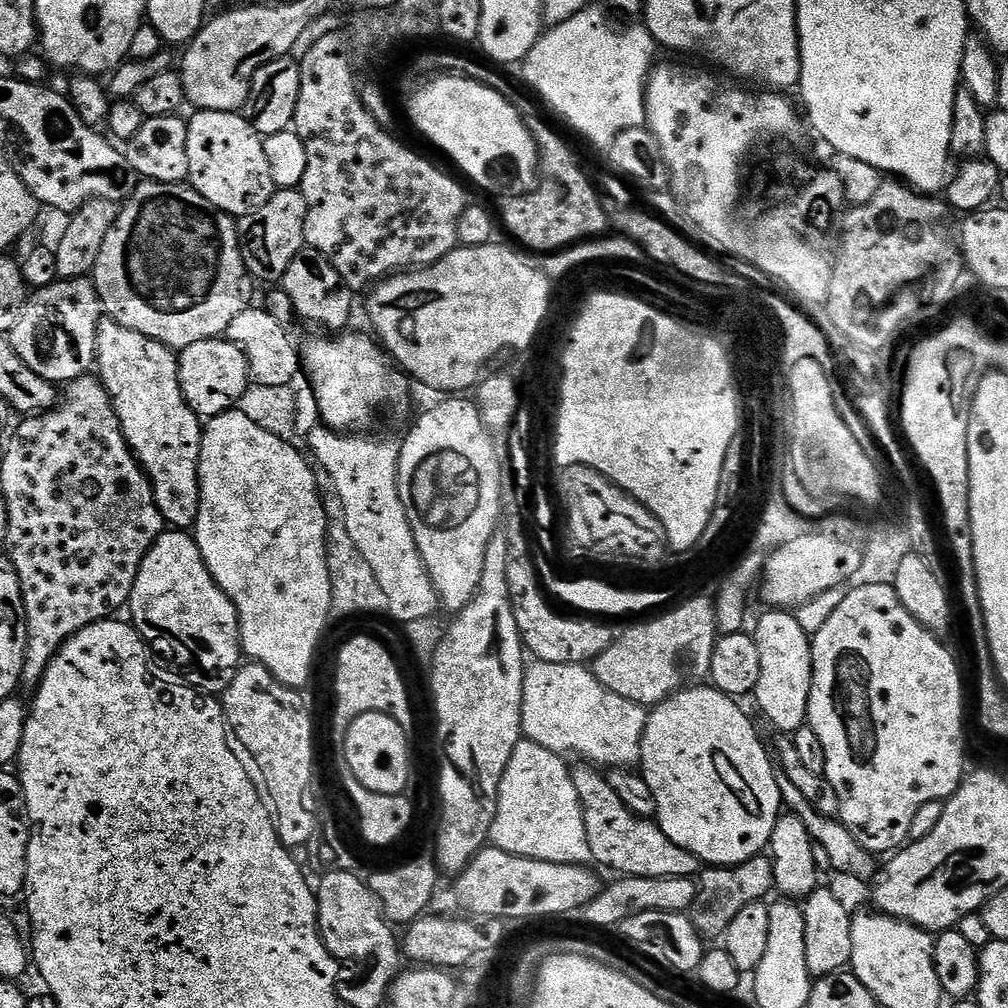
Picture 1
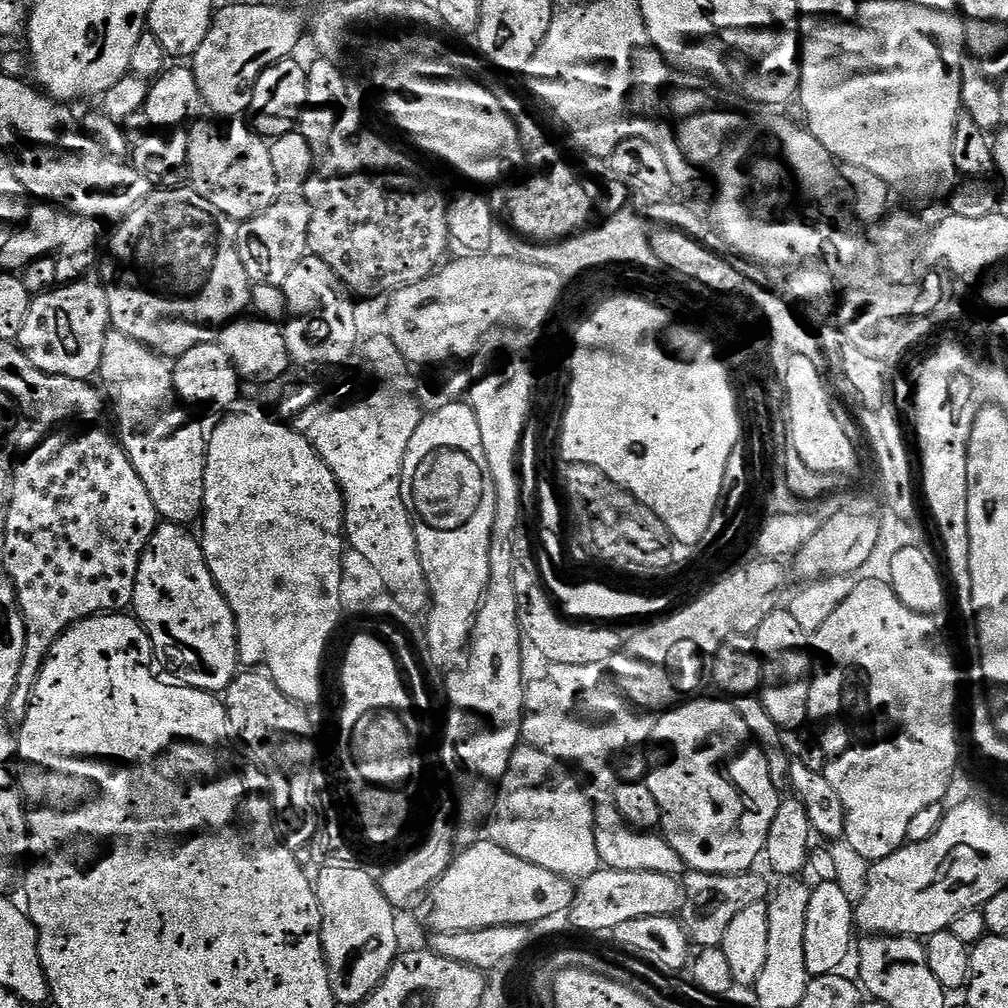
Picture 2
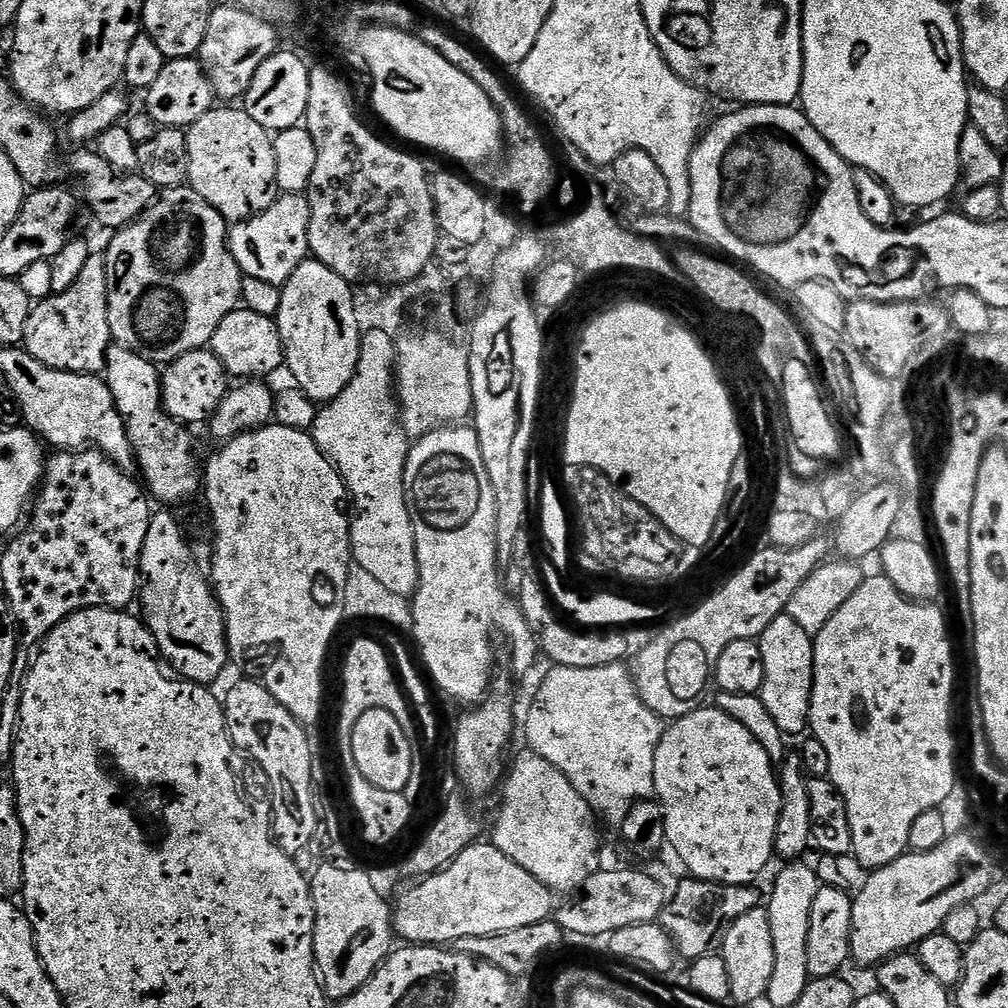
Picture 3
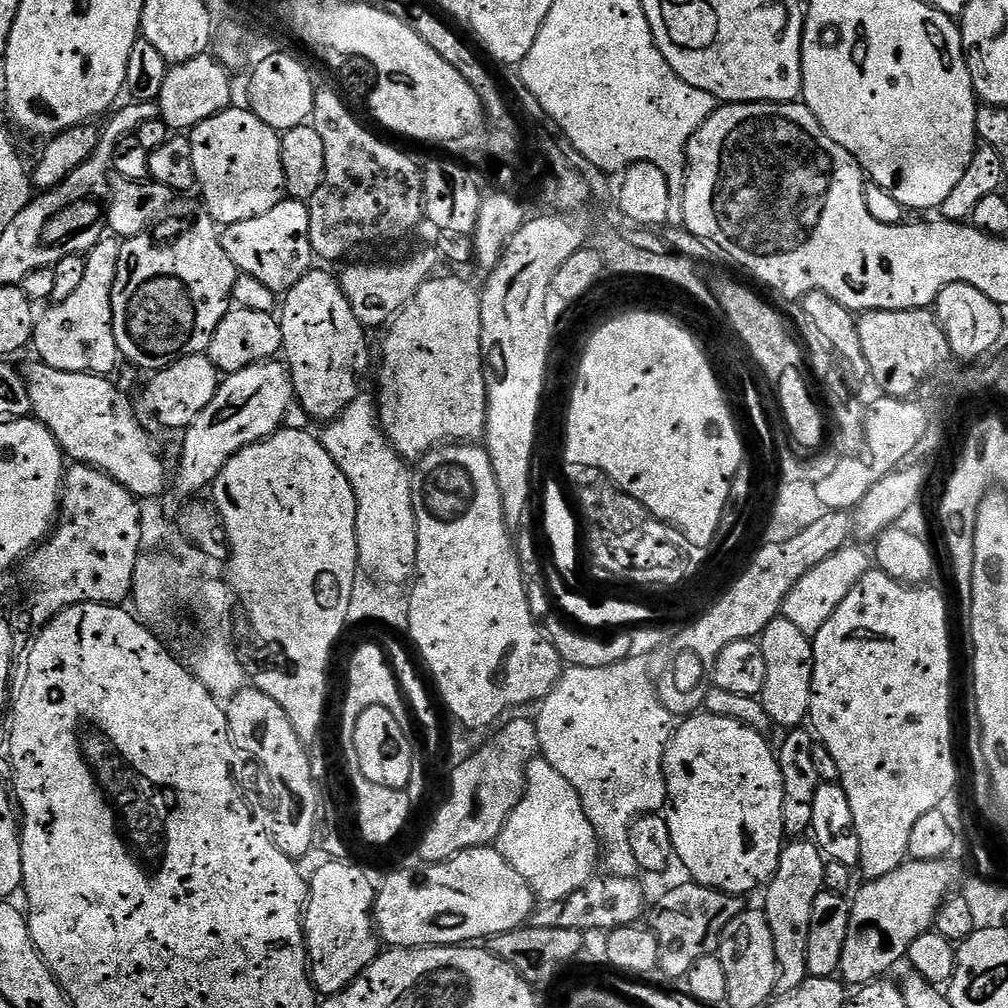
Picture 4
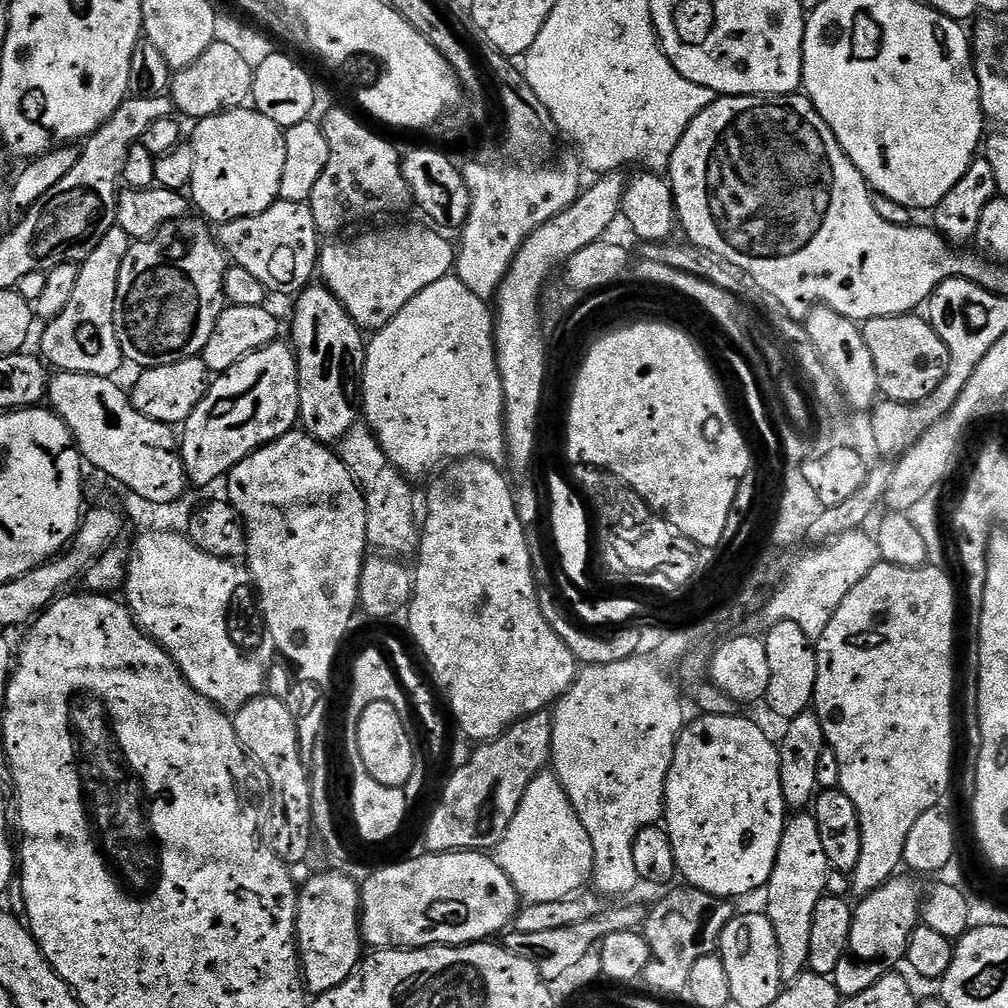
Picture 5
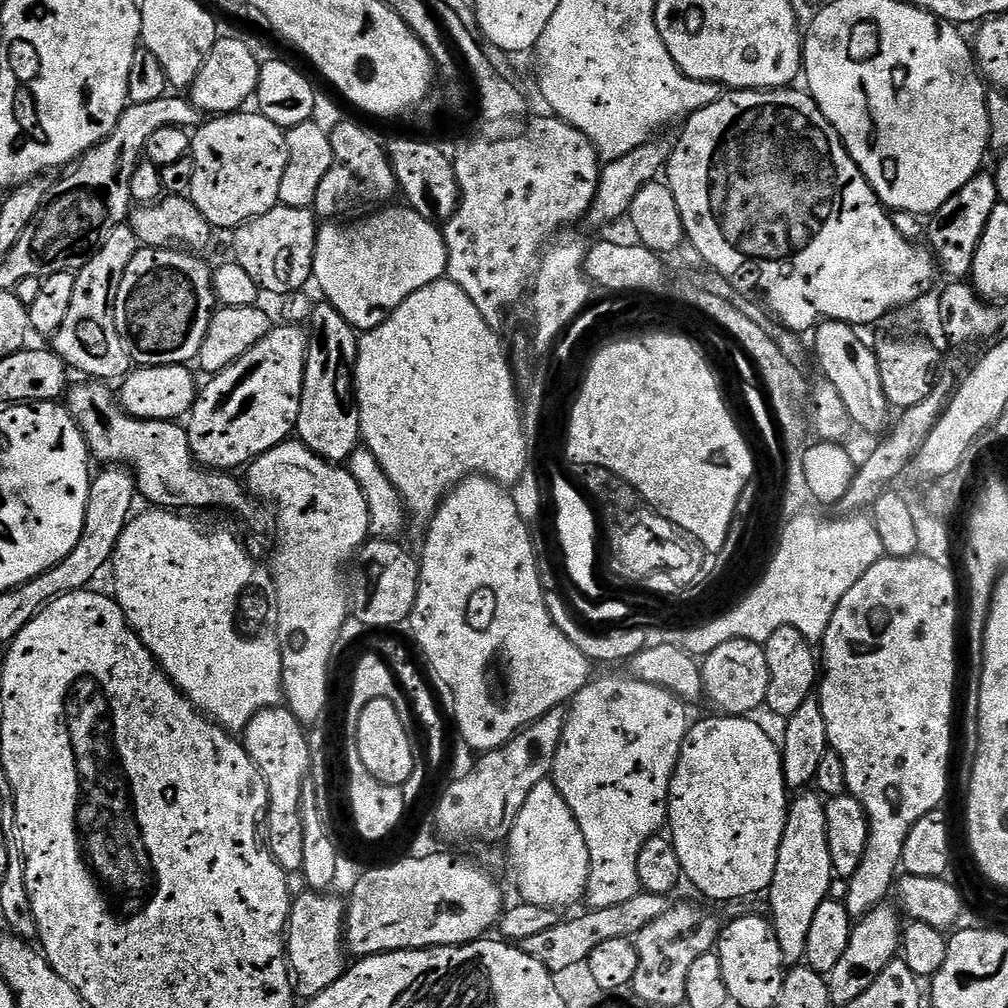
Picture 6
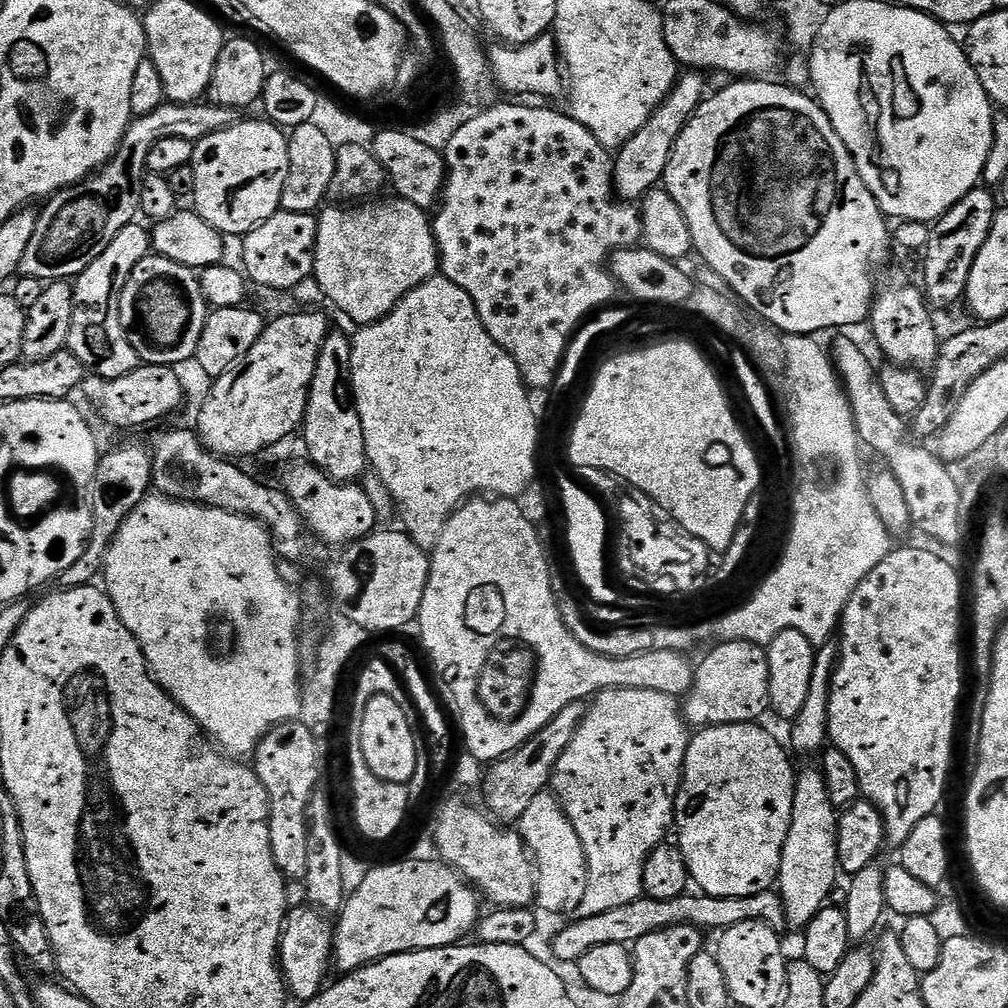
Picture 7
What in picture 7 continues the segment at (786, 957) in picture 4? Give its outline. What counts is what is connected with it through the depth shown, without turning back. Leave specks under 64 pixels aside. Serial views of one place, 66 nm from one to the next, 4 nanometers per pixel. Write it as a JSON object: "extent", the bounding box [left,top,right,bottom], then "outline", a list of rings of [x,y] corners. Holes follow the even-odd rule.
{"extent":[778,771,838,930],"outline":[[[801,771],[796,777],[794,810],[788,837],[782,850],[778,891],[784,899],[784,913],[789,925],[803,930],[829,903],[828,895],[836,884],[836,822],[838,810],[830,802],[823,771]]]}

